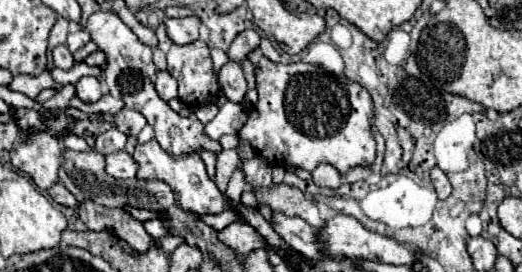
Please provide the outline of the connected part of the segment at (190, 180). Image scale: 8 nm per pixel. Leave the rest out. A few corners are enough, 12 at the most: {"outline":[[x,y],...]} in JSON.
{"outline":[[137,144],[137,178],[163,180],[179,206],[221,214],[225,202],[199,154]]}

